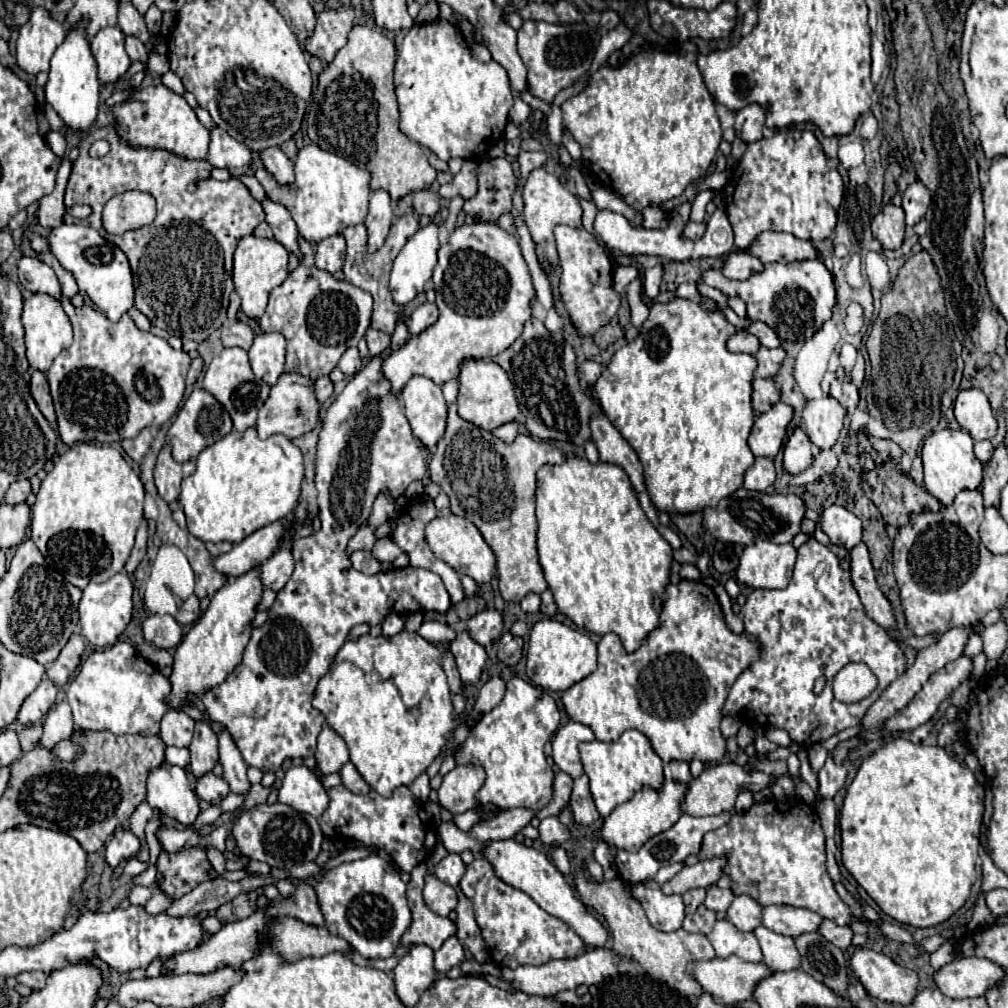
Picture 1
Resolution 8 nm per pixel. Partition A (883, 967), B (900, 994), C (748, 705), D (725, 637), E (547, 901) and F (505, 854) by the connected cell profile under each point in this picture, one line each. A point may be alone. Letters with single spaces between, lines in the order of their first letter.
A B
C
D
E F

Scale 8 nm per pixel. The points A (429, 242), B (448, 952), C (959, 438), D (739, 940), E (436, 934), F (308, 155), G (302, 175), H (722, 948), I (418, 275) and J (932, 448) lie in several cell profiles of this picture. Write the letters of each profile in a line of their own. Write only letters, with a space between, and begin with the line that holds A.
A I
B
C J
D H
E
F G

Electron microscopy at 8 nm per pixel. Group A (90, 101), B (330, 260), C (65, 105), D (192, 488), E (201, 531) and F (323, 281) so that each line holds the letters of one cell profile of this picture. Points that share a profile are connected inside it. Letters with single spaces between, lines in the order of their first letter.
A C
B
D E
F

